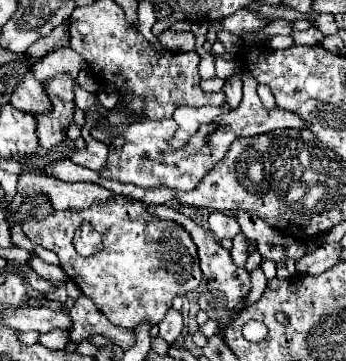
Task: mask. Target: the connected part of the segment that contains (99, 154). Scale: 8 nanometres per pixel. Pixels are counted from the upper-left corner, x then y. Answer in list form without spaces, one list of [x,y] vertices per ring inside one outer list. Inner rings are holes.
[[[85,133],[85,147],[83,149],[73,147],[69,153],[69,159],[77,165],[99,171],[99,169],[103,169],[105,159],[107,159],[107,145],[101,141],[95,141],[89,133]]]

